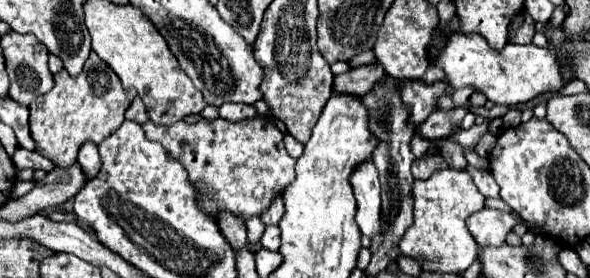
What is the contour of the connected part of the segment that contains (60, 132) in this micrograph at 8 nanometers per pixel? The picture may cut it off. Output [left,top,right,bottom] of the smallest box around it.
[29,51,137,167]

